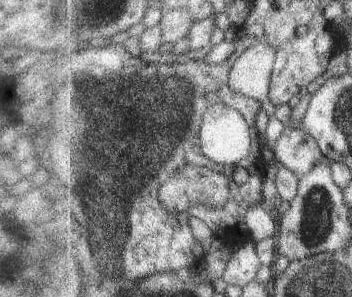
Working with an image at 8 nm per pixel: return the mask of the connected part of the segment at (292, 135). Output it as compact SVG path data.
M302 124L298 128L286 127L286 130L283 130L283 133L272 146L272 151L278 162L286 166L287 169L293 170L300 178L302 175L310 172L323 157L323 152L319 147L318 141L306 132Z

